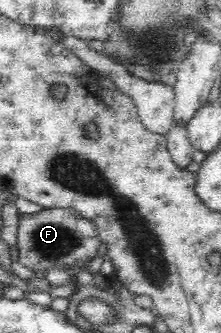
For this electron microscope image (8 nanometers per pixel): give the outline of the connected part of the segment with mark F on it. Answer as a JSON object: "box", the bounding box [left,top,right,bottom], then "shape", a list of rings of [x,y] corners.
{"box":[19,208,101,271],"shape":[[[44,208],[33,214],[19,214],[19,263],[43,271],[52,265],[72,265],[76,268],[90,263],[97,255],[101,240],[91,220],[72,208]]]}

